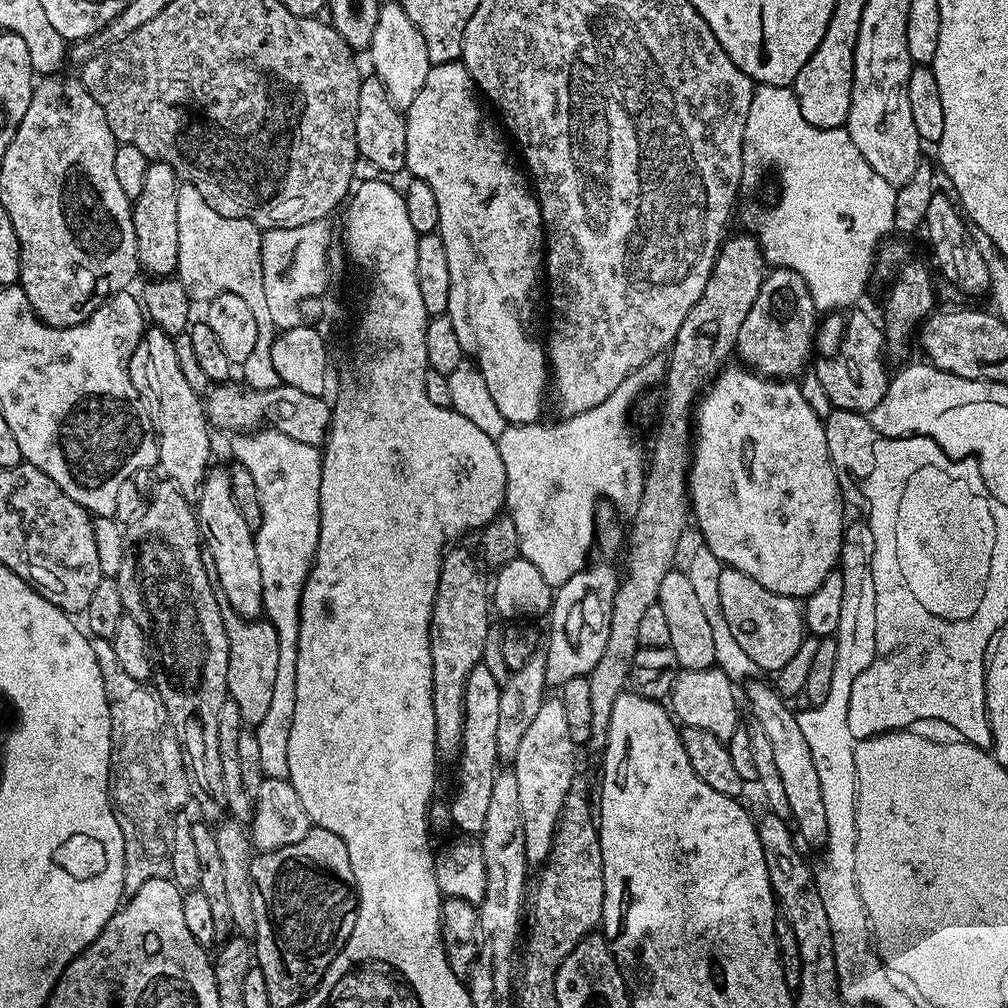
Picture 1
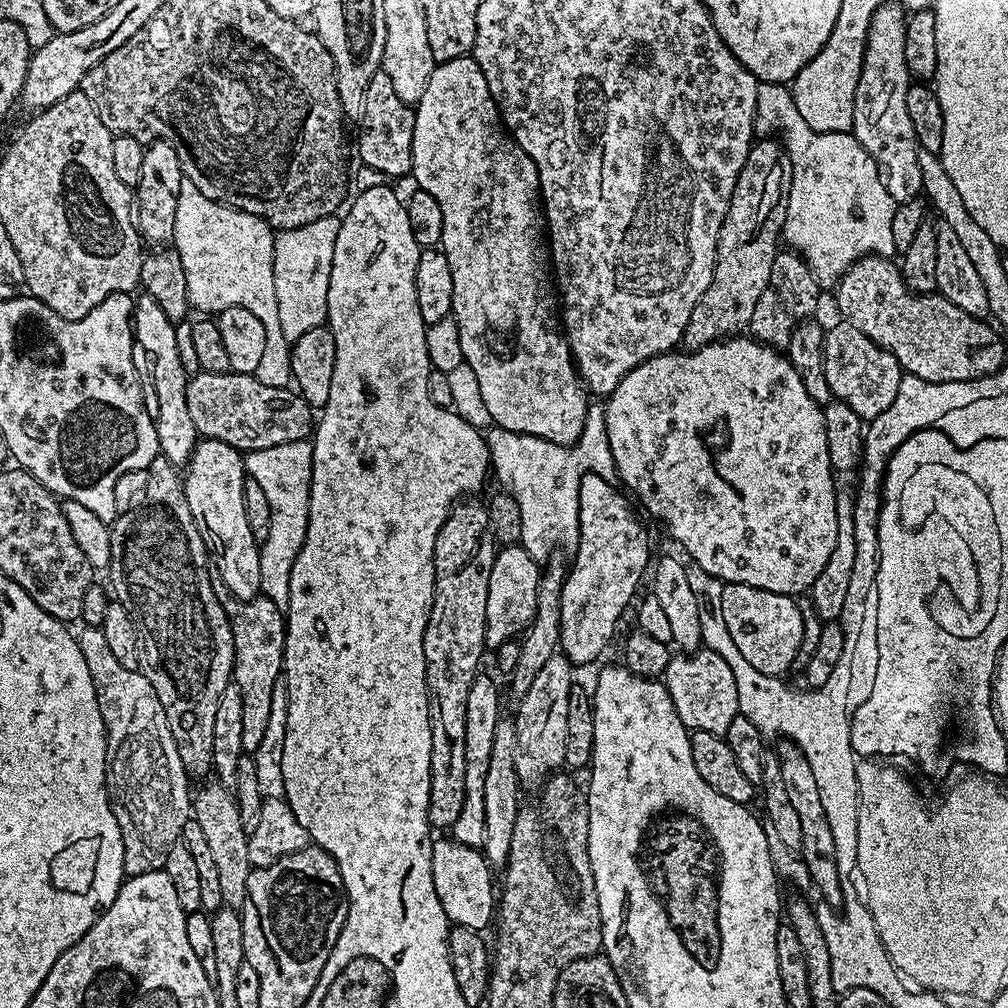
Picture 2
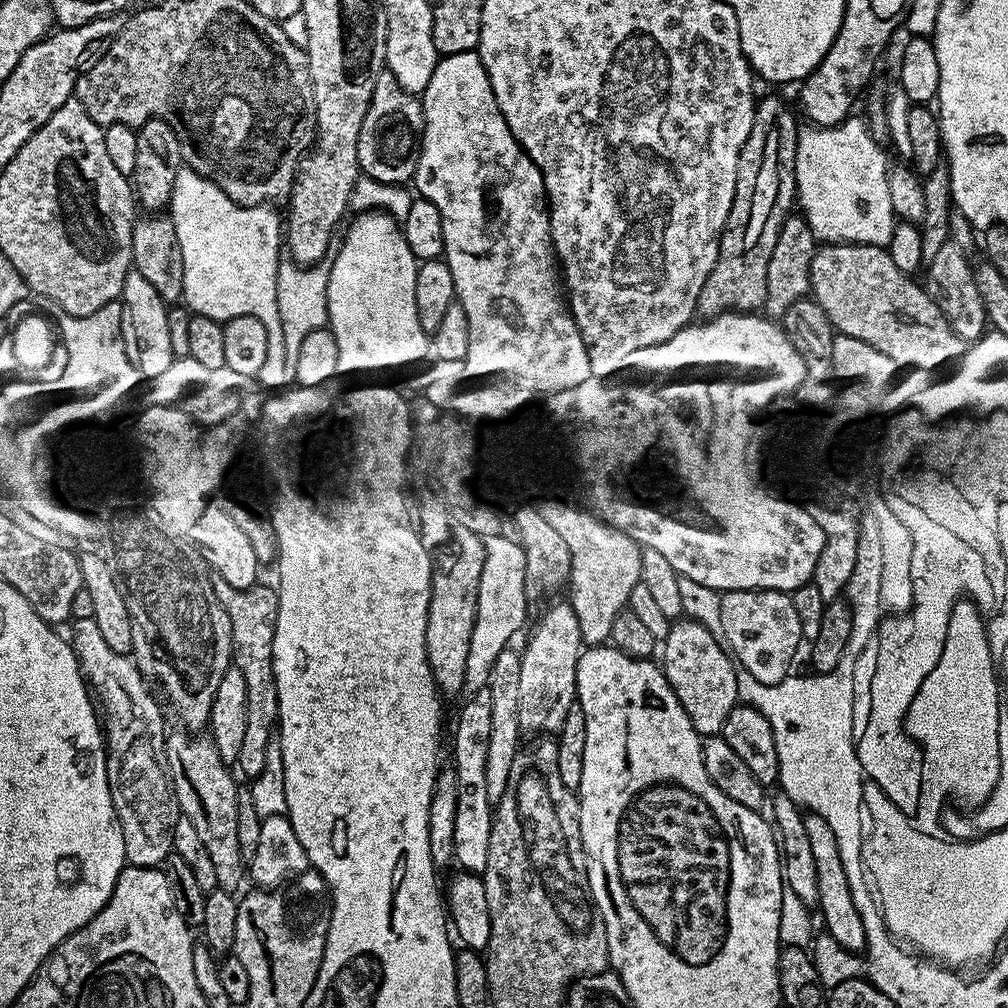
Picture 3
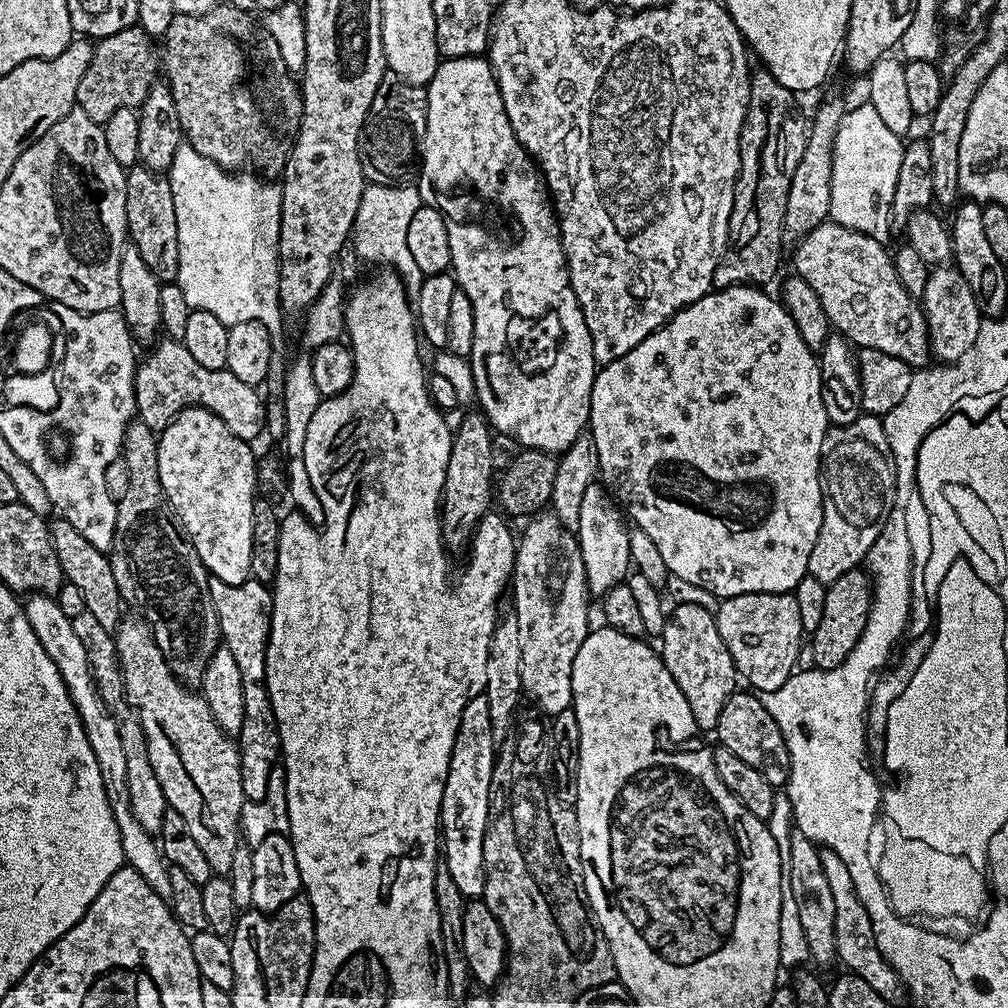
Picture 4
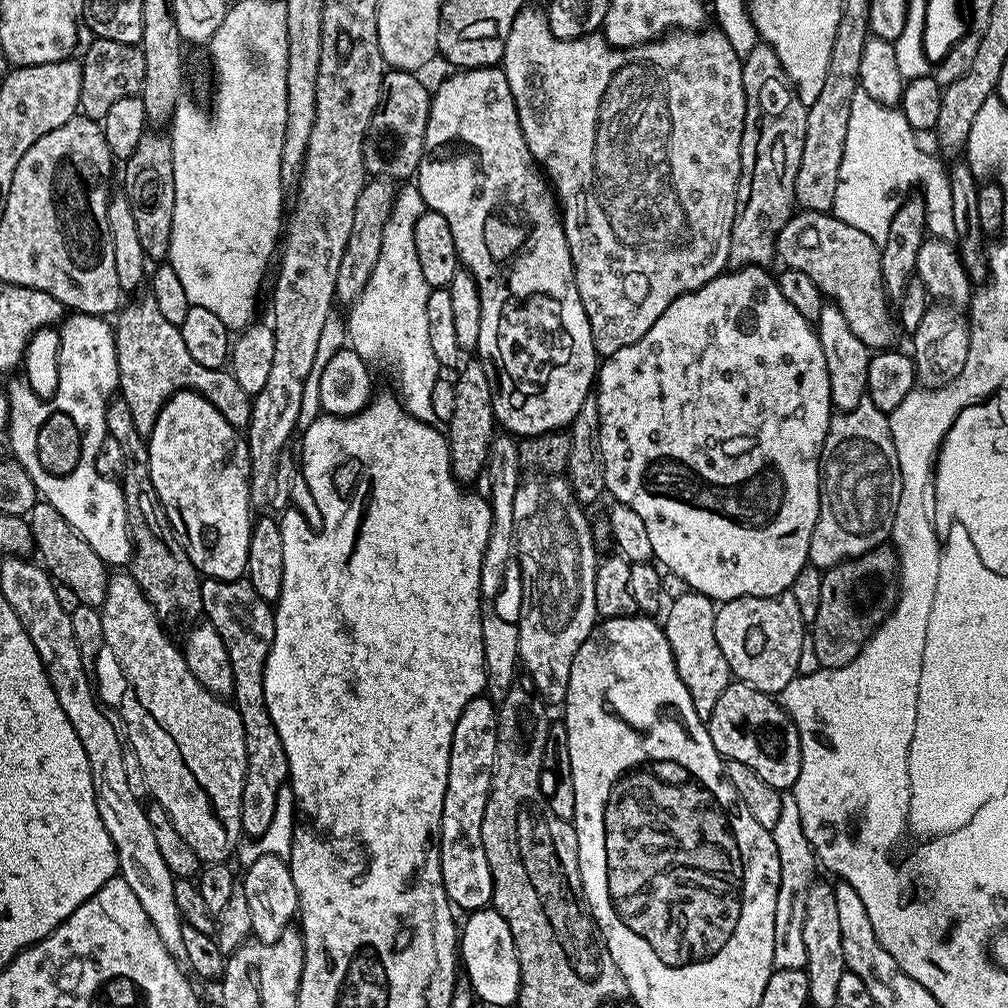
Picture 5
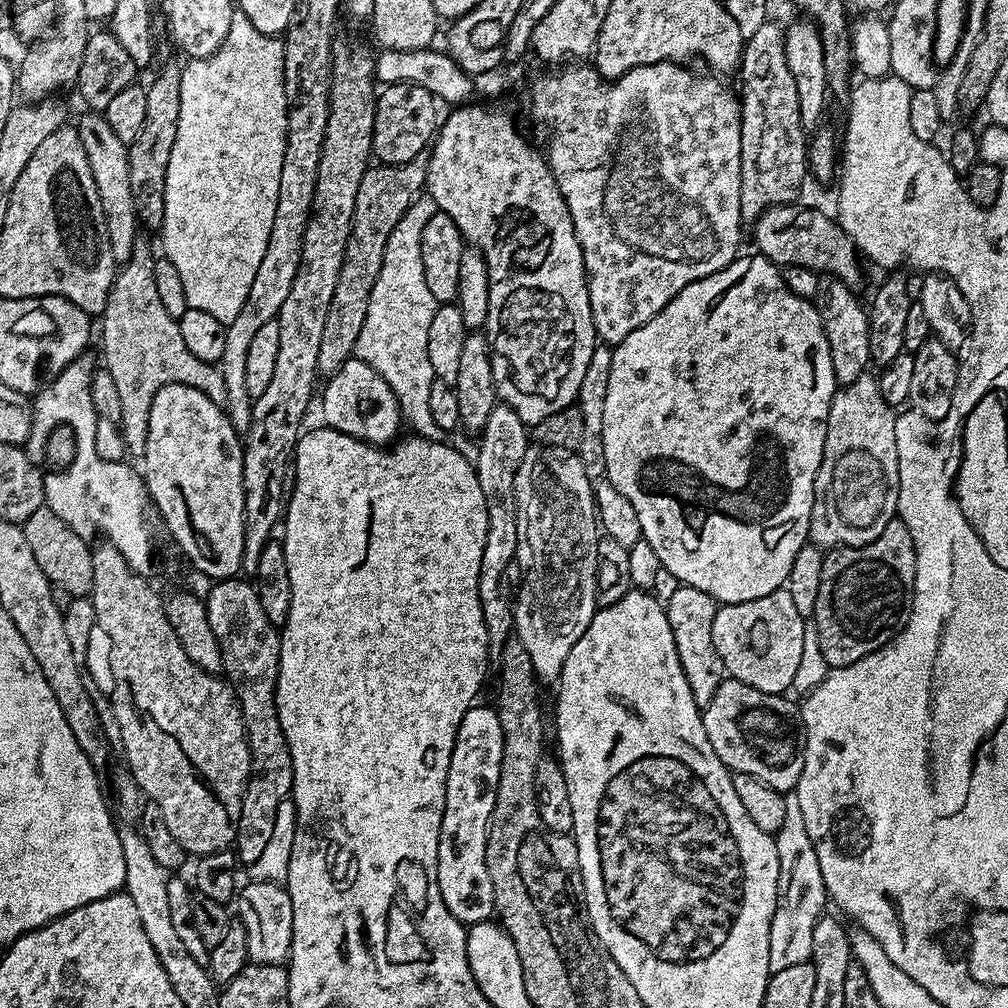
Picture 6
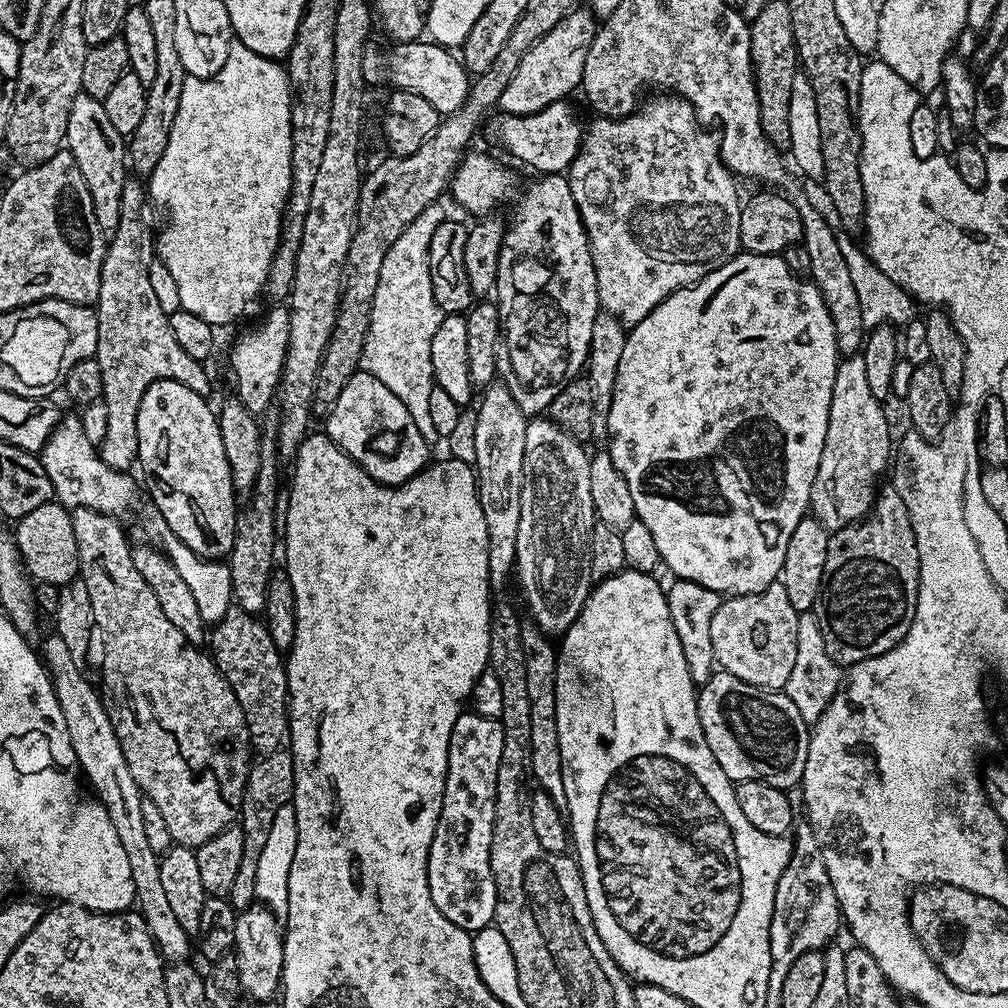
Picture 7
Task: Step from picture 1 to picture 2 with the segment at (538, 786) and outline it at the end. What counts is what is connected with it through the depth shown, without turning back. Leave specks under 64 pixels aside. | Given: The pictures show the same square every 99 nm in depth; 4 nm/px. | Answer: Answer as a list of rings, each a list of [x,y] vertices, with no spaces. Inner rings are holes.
[[[557,654],[538,670],[530,690],[519,697],[520,709],[514,713],[518,750],[514,754],[514,766],[521,785],[543,785],[549,776],[565,767],[566,758],[566,713],[570,703],[570,690],[574,687],[572,680],[574,665],[567,656]]]

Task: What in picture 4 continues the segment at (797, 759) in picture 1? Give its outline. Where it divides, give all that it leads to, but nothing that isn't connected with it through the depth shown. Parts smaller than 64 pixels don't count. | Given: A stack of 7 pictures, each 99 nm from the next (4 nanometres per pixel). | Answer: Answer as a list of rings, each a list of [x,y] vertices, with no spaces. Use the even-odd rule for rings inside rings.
[[[824,850],[821,851],[822,870],[826,870],[826,883],[830,886],[830,895],[834,897],[834,942],[836,943],[836,960],[844,963],[849,973],[858,978],[862,978],[862,982],[866,982],[866,986],[870,986],[870,990],[874,990],[883,1000],[895,1002],[902,993],[902,985],[896,971],[886,962],[884,953],[878,950],[876,939],[874,938],[874,926],[870,922],[870,914],[866,914],[866,906],[862,906],[862,898],[858,898],[858,890],[854,886],[854,878],[850,878],[850,870],[846,870],[846,862],[842,862],[842,858],[838,858],[838,854]]]

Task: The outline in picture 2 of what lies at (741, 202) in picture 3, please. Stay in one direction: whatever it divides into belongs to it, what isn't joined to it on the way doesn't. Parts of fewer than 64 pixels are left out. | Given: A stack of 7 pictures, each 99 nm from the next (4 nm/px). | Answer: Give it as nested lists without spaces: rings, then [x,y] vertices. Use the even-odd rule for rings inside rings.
[[[776,138],[757,139],[738,174],[728,213],[720,227],[712,281],[706,286],[706,294],[698,298],[694,310],[690,310],[690,322],[686,322],[682,341],[685,349],[715,344],[747,329],[754,306],[758,306],[758,298],[762,298],[762,290],[770,282],[770,266],[774,266],[782,240],[791,185],[788,149]]]

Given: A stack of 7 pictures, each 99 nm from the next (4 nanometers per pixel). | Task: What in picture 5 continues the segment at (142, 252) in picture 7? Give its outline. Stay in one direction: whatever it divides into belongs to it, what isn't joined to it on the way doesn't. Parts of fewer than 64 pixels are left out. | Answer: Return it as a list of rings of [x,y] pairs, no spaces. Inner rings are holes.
[[[145,294],[141,300],[127,304],[119,309],[115,317],[117,320],[114,320],[120,379],[118,392],[126,406],[130,406],[127,419],[136,427],[140,438],[148,435],[150,418],[155,417],[160,407],[178,392],[198,393],[206,398],[206,402],[210,402],[210,406],[214,406],[214,410],[218,410],[218,414],[222,414],[222,418],[226,418],[226,422],[230,422],[230,426],[247,429],[251,420],[253,397],[248,396],[242,386],[238,386],[231,371],[198,366],[198,362],[190,358],[182,343],[179,327],[166,321],[151,294]]]

